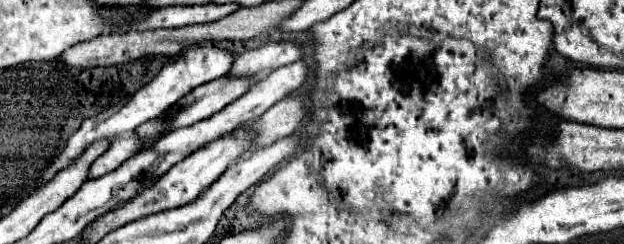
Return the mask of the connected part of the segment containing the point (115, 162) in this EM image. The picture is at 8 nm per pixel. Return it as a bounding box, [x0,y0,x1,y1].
[88,135,140,179]

